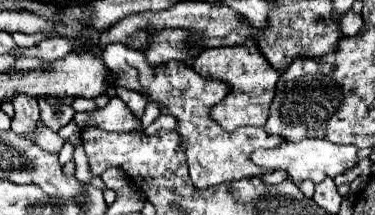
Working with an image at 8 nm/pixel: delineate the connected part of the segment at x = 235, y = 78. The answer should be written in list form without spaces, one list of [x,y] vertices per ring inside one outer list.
[[[248,40],[242,46],[222,46],[222,48],[206,48],[194,62],[192,68],[206,78],[212,80],[224,80],[232,84],[232,94],[220,104],[218,108],[212,108],[212,118],[222,124],[224,130],[232,132],[240,126],[264,126],[270,114],[270,104],[276,92],[276,84],[280,78],[280,72],[276,72],[266,56],[260,52],[254,40]]]

